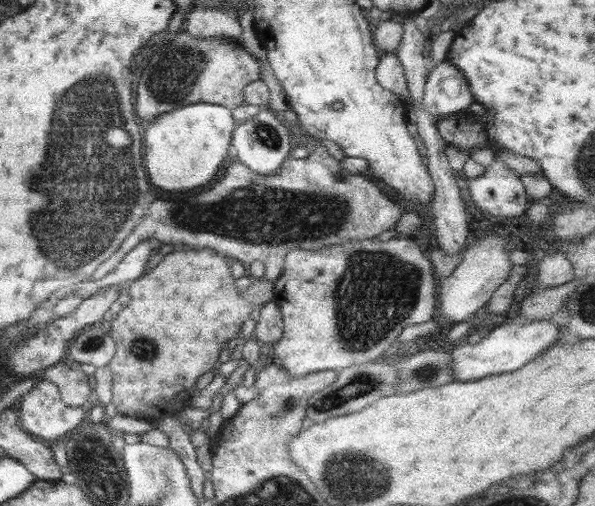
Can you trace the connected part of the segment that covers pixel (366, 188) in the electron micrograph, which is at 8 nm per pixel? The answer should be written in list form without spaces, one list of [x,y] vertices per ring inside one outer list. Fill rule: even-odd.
[[[318,146],[311,148],[306,159],[288,157],[273,175],[258,175],[240,161],[234,161],[220,183],[214,183],[210,189],[198,195],[190,195],[186,199],[184,195],[180,195],[170,201],[156,199],[148,207],[146,218],[126,236],[122,245],[98,266],[88,281],[96,282],[114,271],[130,249],[151,237],[161,243],[183,243],[186,249],[198,250],[208,247],[222,253],[222,256],[238,259],[245,266],[260,261],[265,267],[263,277],[267,281],[276,282],[282,275],[286,253],[292,249],[314,251],[345,241],[374,238],[386,230],[393,229],[406,210],[405,205],[396,197],[396,193],[375,179],[370,179],[366,174],[343,171],[340,163],[327,153],[325,148]]]

